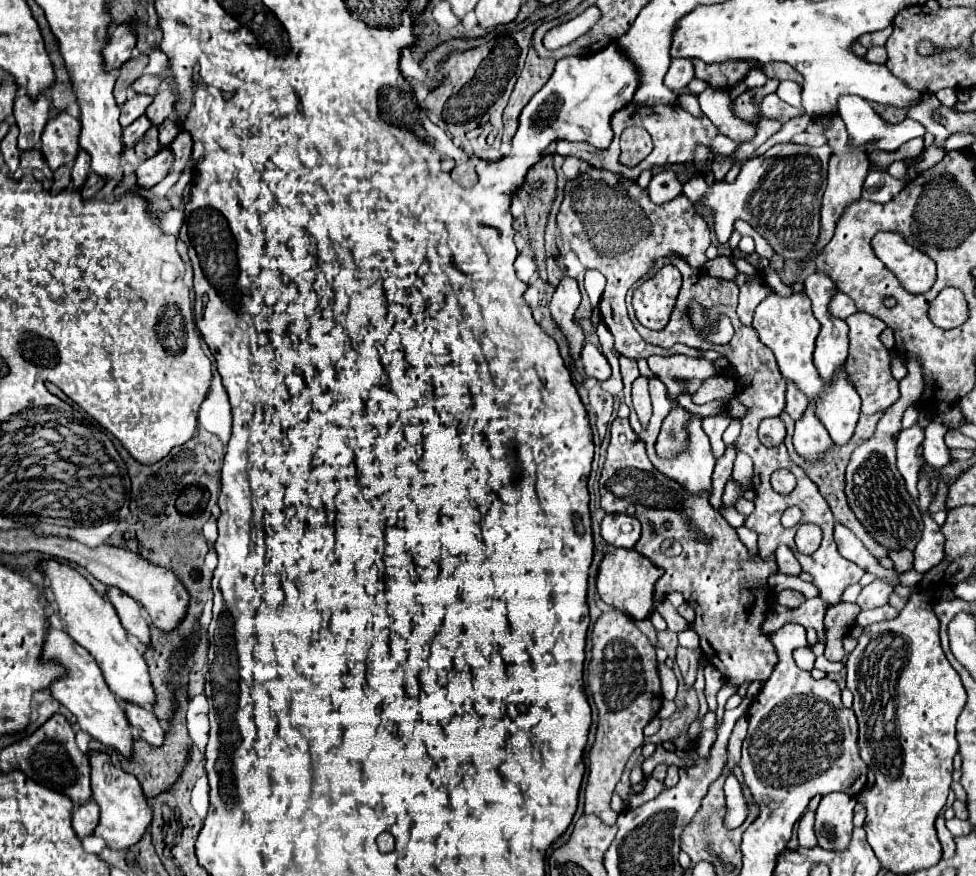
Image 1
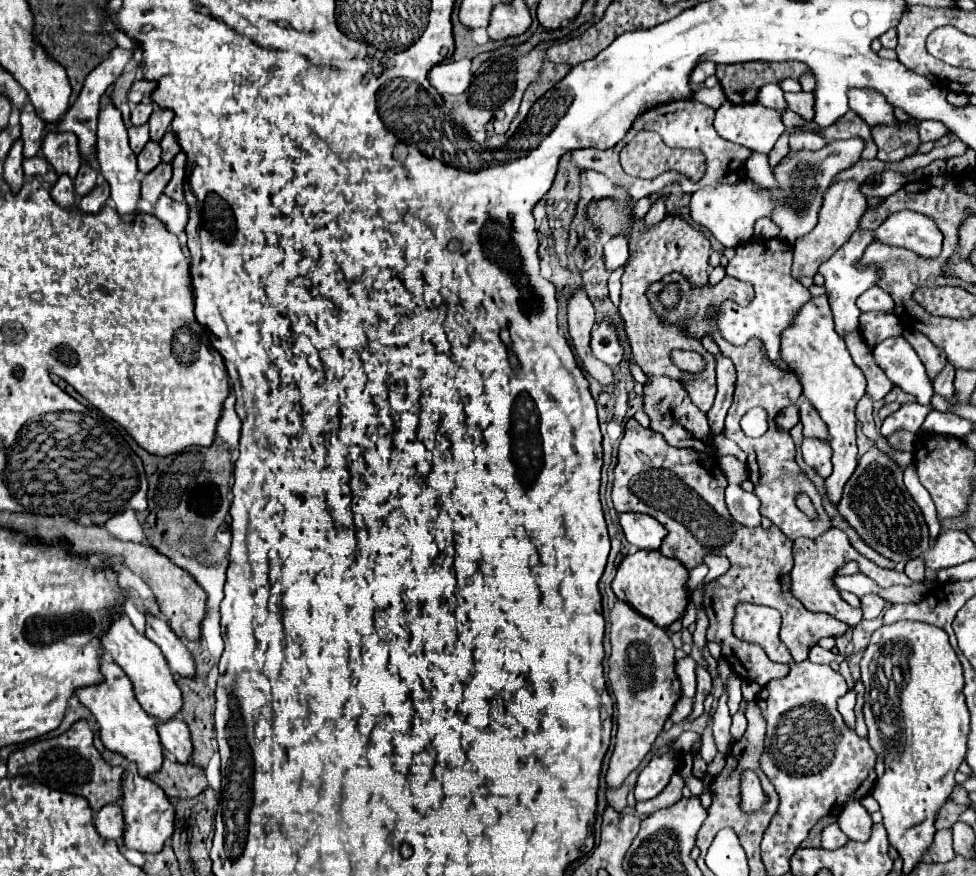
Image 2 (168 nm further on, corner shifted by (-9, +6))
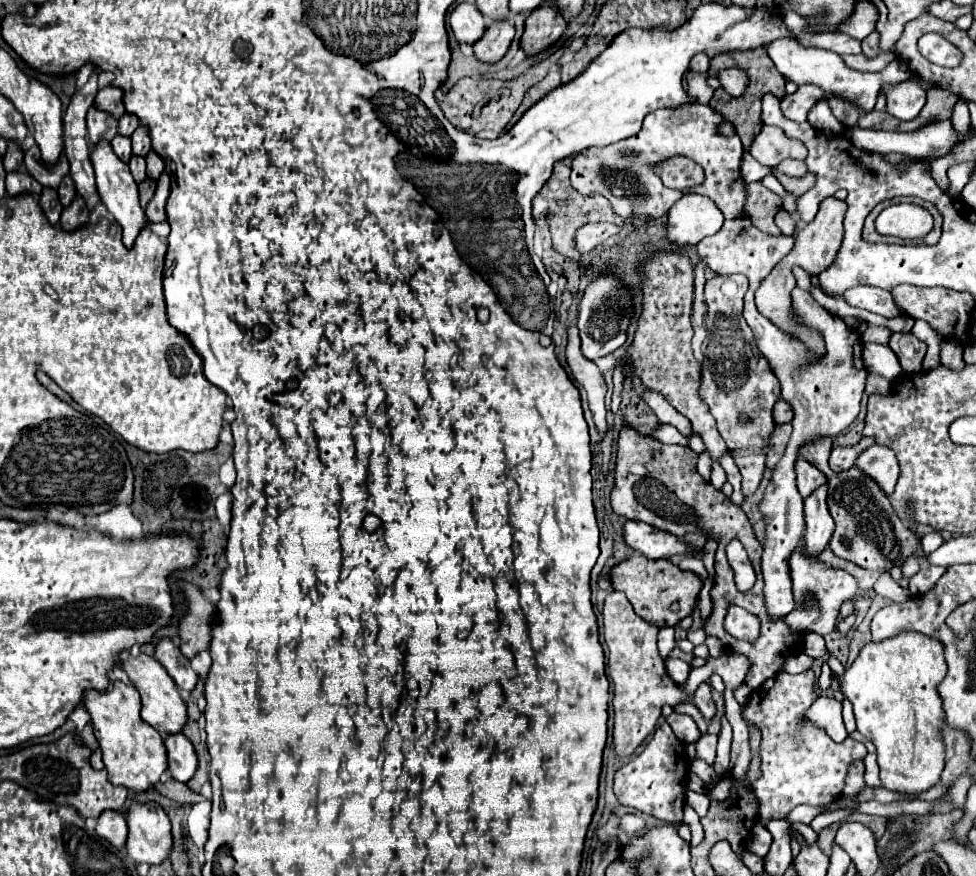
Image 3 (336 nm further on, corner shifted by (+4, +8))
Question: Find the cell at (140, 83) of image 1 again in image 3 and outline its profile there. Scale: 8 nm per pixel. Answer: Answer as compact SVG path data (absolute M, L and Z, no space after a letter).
M119 87L99 89L99 93L95 97L95 105L119 119L125 113L125 107L123 107L123 89L119 89Z

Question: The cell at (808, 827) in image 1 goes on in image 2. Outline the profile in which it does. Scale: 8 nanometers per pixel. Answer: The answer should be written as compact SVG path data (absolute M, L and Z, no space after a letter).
M828 825L824 831L822 831L822 847L824 849L840 849L848 843L848 837L838 829L838 825Z

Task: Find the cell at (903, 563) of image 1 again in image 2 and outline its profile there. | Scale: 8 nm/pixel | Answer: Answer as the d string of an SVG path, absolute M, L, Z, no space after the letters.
M922 557L912 559L912 561L906 563L906 575L908 575L912 581L922 581L922 579L924 579L924 571L926 571L926 567L924 567Z

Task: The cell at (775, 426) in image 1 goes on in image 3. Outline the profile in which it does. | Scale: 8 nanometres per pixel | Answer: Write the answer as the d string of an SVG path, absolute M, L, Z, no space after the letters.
M779 399L773 409L773 419L775 419L775 423L789 423L791 421L791 407L787 407L787 403L783 403Z

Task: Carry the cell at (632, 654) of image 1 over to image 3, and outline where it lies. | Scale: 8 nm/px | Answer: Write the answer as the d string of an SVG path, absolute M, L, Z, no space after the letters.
M609 591L603 605L603 627L605 643L609 647L607 667L613 681L613 751L617 757L629 757L655 729L663 705L673 707L681 701L691 701L691 697L687 697L665 671L665 661L657 649L659 627L637 617L623 593Z

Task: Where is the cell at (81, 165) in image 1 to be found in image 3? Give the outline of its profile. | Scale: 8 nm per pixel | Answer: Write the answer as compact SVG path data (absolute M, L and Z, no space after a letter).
M65 175L65 179L63 179L63 183L59 185L57 193L59 193L59 201L61 201L65 207L73 201L73 197L75 197L75 183L73 183L71 175Z

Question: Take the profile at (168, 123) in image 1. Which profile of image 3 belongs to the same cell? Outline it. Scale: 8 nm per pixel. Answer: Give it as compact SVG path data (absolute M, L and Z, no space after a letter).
M149 151L147 157L145 157L145 161L147 161L147 175L149 175L151 179L159 179L159 175L161 175L161 171L163 171L163 167L165 167L163 159L161 159L155 151Z

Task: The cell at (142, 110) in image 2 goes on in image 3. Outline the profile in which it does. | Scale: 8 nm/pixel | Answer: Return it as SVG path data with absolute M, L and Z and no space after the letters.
M125 113L125 115L119 119L119 133L121 133L121 135L127 135L127 137L129 137L137 127L139 127L139 119L137 119L135 115Z

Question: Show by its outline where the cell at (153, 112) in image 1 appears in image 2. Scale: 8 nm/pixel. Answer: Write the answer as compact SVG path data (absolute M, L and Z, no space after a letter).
M156 109L150 115L150 121L148 121L148 125L150 125L150 141L162 141L162 137L168 131L172 119L174 119L174 113L172 111Z

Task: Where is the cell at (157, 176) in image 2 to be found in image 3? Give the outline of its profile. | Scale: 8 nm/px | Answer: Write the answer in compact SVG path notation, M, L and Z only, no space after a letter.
M145 179L143 183L139 183L139 197L141 197L141 207L147 207L147 203L151 201L155 193L155 179Z

